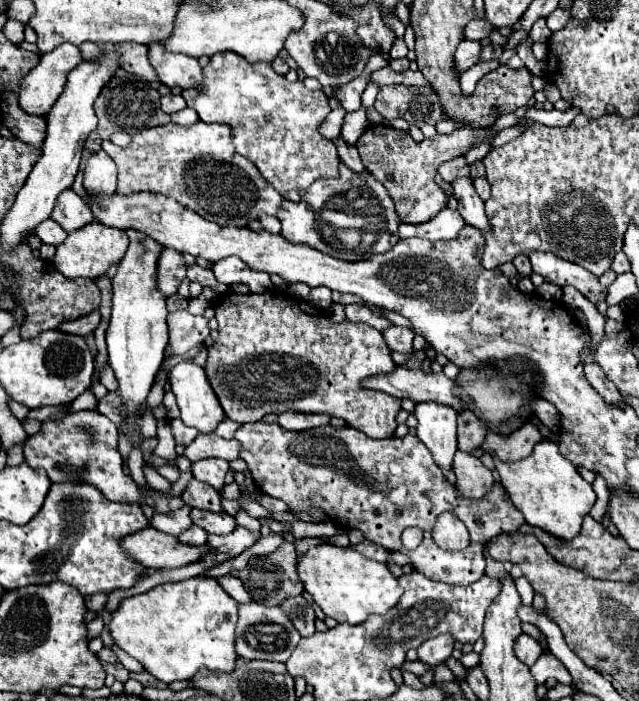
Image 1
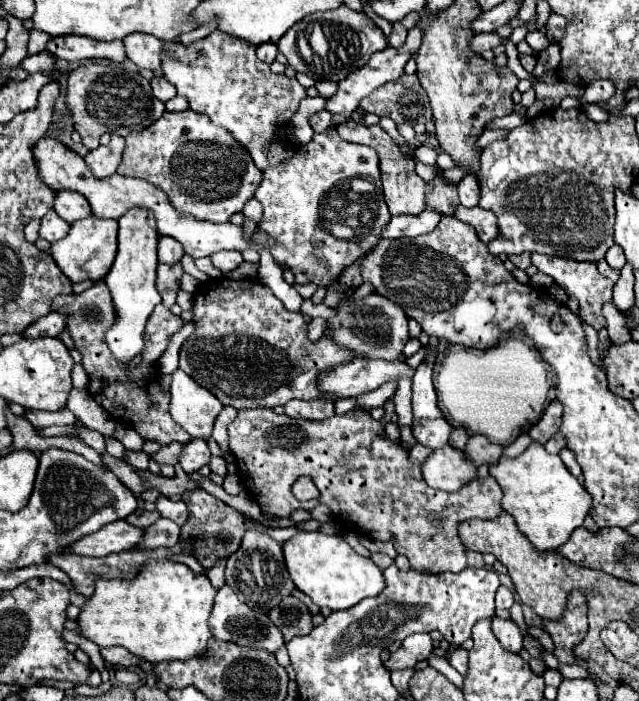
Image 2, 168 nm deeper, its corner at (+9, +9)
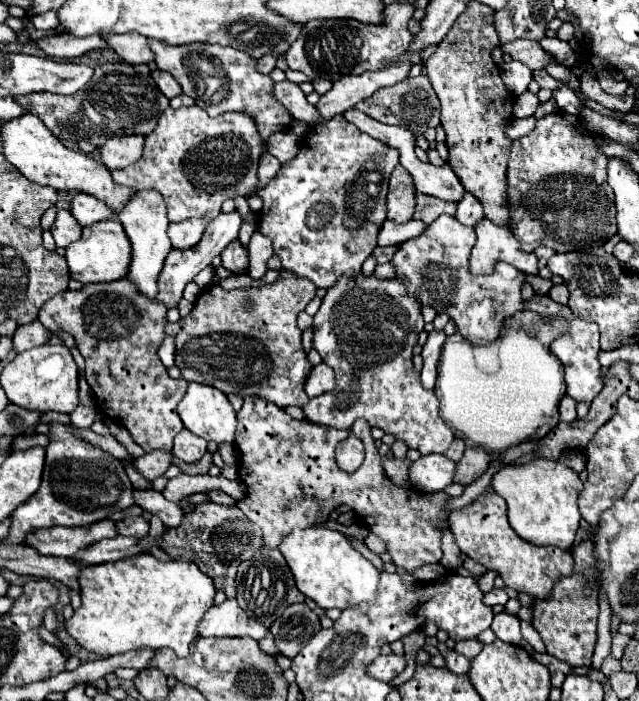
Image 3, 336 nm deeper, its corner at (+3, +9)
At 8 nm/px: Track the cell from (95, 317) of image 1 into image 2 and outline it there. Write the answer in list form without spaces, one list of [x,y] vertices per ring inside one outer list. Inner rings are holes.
[[[51,312],[49,316],[33,322],[27,330],[25,336],[29,338],[37,338],[37,336],[59,336],[67,326],[67,316],[59,314],[59,312]]]

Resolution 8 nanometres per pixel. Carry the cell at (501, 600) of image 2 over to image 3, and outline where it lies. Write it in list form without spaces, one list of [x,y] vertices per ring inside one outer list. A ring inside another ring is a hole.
[[[493,588],[491,592],[487,592],[487,594],[483,596],[483,602],[485,602],[485,604],[489,604],[489,606],[505,604],[507,600],[509,600],[509,596],[507,596],[507,592],[505,592],[503,588]]]

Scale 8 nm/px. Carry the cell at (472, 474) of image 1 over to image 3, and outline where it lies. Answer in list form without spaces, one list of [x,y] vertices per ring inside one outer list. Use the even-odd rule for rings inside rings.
[[[427,454],[409,466],[409,480],[423,492],[439,492],[453,482],[455,462],[443,454]]]

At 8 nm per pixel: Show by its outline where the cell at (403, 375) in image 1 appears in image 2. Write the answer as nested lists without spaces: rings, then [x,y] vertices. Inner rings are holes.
[[[357,358],[349,364],[341,364],[341,368],[331,368],[331,372],[325,372],[325,376],[321,376],[321,388],[325,388],[325,392],[337,392],[341,398],[349,398],[373,392],[381,384],[401,380],[405,376],[413,378],[415,370],[403,358],[391,362]]]

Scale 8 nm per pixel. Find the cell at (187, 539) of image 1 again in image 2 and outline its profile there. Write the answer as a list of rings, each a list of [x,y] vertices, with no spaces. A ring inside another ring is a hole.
[[[169,518],[157,520],[157,524],[151,524],[145,530],[145,544],[141,548],[159,548],[159,546],[173,546],[179,542],[181,528]]]

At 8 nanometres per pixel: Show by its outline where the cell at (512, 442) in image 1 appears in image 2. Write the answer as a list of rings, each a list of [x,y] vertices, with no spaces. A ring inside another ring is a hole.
[[[471,436],[467,446],[465,446],[465,452],[469,452],[471,460],[477,466],[481,466],[481,464],[493,464],[493,462],[497,462],[501,458],[501,454],[503,454],[503,448],[505,446],[493,444],[485,436]]]

